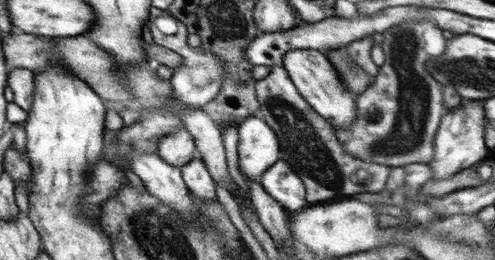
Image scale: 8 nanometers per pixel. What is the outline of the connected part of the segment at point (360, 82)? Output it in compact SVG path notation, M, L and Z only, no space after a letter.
M348 46L325 50L324 54L327 56L331 66L337 70L347 91L350 91L353 95L358 94L360 96L373 83L374 77L370 77L348 55Z

